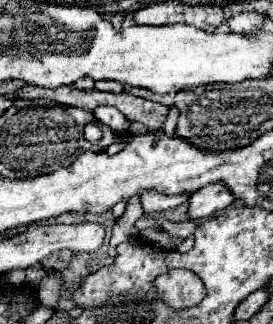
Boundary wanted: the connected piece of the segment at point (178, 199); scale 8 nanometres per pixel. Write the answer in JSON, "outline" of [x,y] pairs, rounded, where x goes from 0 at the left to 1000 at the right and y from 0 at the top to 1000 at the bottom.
{"outline":[[[524,593],[516,599],[516,636],[524,636],[531,660],[648,642],[656,630],[678,630],[685,617],[692,617],[685,599],[663,599],[663,605],[590,605],[582,593]]]}

